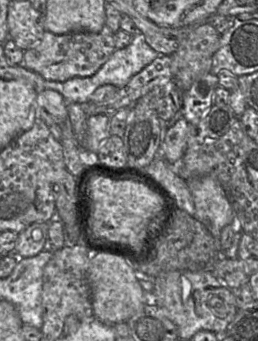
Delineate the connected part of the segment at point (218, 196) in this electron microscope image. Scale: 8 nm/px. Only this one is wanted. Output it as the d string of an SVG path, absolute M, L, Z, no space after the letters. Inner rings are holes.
M210 175L186 180L195 205L195 218L205 225L213 236L218 239L218 234L227 225L234 224L235 214L218 180Z

